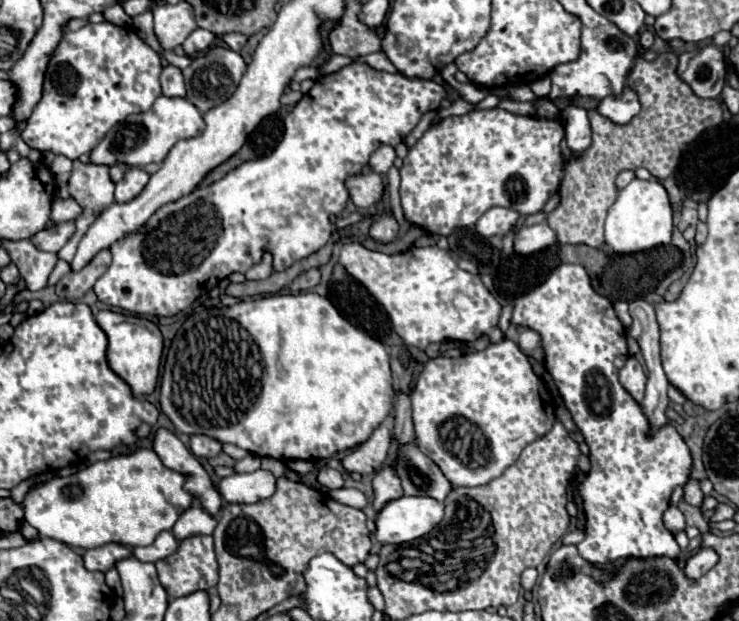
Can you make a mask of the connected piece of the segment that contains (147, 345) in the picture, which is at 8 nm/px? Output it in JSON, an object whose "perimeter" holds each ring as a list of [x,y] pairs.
{"perimeter":[[[100,310],[96,314],[98,326],[108,336],[108,362],[110,368],[132,388],[134,396],[150,394],[158,382],[158,370],[162,360],[162,334],[158,326],[140,316],[128,316],[122,312]]]}

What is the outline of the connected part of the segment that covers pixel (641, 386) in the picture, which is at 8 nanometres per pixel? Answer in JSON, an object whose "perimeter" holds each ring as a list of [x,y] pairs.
{"perimeter":[[[628,358],[624,368],[620,370],[620,384],[632,394],[636,402],[642,402],[644,390],[646,390],[646,374],[636,358]]]}

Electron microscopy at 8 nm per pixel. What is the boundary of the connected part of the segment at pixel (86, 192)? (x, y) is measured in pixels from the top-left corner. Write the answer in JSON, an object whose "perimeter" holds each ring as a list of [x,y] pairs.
{"perimeter":[[[74,160],[72,174],[68,180],[68,192],[84,208],[82,216],[76,218],[76,232],[72,240],[58,252],[58,258],[72,262],[78,240],[98,218],[98,214],[114,202],[114,184],[110,182],[106,166],[84,164],[80,160]]]}

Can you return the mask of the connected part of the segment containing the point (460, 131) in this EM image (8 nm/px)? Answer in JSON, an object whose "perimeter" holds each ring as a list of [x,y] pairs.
{"perimeter":[[[490,108],[490,110],[476,110],[476,112],[468,112],[464,116],[450,116],[444,118],[442,124],[438,126],[430,126],[428,132],[414,144],[414,148],[408,152],[408,156],[404,158],[404,164],[400,168],[400,198],[402,198],[402,210],[404,210],[404,218],[416,226],[422,226],[428,232],[436,232],[436,234],[444,234],[448,236],[452,230],[456,228],[472,228],[476,224],[476,220],[490,208],[494,206],[504,206],[504,208],[512,208],[522,216],[528,214],[536,214],[540,212],[548,198],[552,194],[556,194],[558,190],[558,182],[564,176],[564,164],[562,164],[562,154],[560,154],[560,140],[564,138],[564,126],[560,124],[560,120],[540,120],[536,116],[518,116],[500,108]]]}

